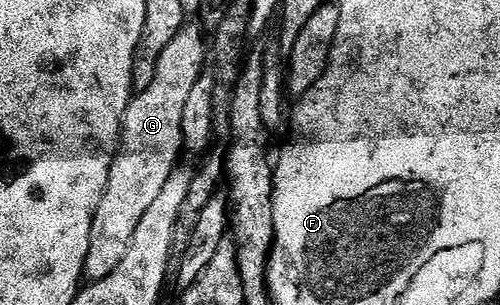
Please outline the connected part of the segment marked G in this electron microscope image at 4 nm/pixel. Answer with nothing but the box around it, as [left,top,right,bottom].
[83,26,205,280]

